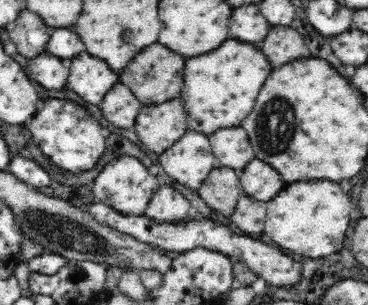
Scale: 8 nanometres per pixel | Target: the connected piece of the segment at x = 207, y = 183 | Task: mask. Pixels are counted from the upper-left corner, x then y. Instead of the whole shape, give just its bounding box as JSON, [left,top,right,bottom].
[197,164,244,221]

